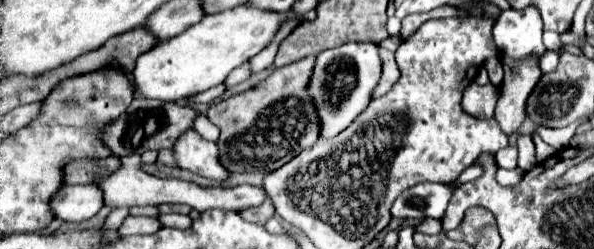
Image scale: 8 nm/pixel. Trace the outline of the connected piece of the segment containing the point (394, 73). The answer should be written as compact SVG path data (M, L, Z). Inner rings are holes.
M381 48L379 54L381 54L381 60L383 60L383 74L381 74L381 80L379 80L377 88L373 90L373 96L371 96L371 98L381 98L381 96L387 94L387 92L393 88L393 84L399 80L399 68L397 68L397 62L395 62L393 52Z

